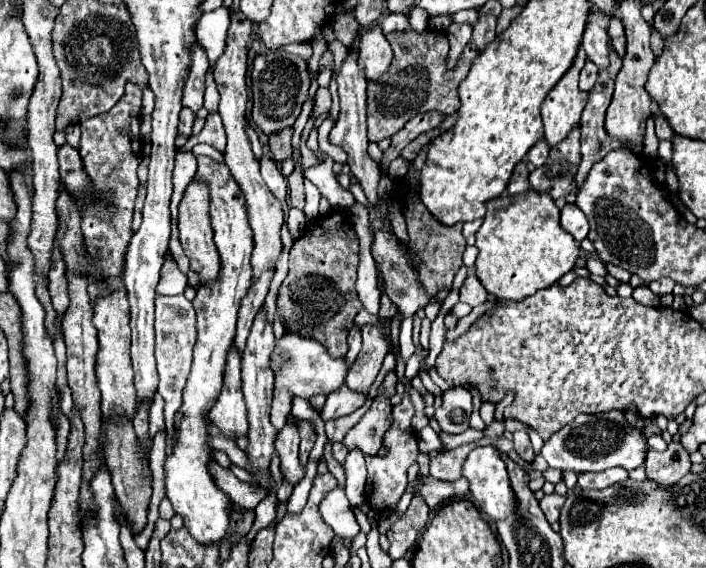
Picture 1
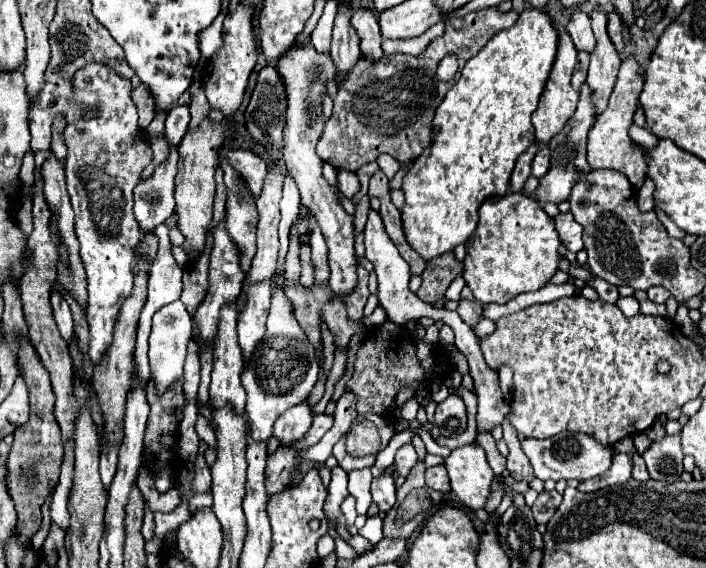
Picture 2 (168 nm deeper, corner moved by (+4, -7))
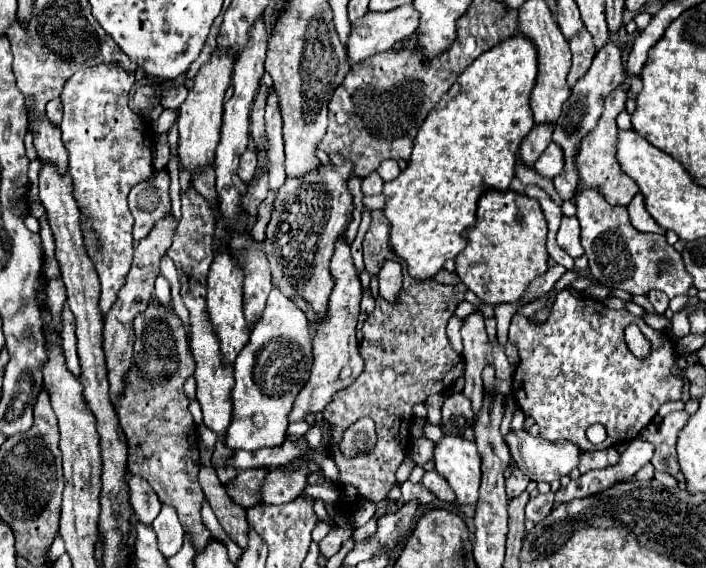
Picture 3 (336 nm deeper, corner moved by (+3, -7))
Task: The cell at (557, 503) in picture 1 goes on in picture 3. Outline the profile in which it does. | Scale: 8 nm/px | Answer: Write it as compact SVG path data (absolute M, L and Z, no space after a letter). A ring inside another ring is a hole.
M549 492L549 494L539 494L539 496L535 496L535 498L529 498L529 502L527 502L527 506L525 506L525 516L529 518L529 520L533 520L533 522L539 522L539 520L543 520L553 508L551 508L551 496L553 496L553 492Z

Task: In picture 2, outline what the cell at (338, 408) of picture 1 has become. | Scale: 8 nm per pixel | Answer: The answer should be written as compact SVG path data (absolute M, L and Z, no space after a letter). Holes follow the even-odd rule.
M322 412L322 414L314 414L314 422L312 422L310 430L306 432L304 440L300 440L298 444L292 444L292 448L306 450L306 448L314 446L314 444L326 434L326 430L330 430L330 424L332 424L332 422L334 422L334 416L330 416L330 414L326 414L326 412Z

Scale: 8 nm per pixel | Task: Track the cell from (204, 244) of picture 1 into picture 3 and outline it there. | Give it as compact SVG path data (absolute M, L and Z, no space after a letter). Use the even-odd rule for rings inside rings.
M215 48L211 52L211 60L199 68L185 102L179 106L177 152L179 152L179 162L191 172L197 172L203 166L209 166L215 158L215 148L219 144L221 116L223 116L223 98L225 98L227 88L231 86L233 62L235 62L235 52L231 52L229 48Z

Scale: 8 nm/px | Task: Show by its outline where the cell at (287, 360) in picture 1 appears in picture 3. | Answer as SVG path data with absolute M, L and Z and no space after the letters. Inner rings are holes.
M277 288L271 290L265 312L253 326L251 340L239 352L233 368L245 374L235 376L231 390L233 416L225 430L225 446L231 450L251 450L283 444L287 438L285 418L311 370L311 334L307 316Z

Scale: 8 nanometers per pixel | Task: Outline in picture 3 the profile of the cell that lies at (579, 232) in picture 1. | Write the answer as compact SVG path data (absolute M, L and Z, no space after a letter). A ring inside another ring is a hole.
M563 216L561 228L557 232L557 244L573 258L583 256L583 246L579 240L579 220L575 216L571 216L571 218Z

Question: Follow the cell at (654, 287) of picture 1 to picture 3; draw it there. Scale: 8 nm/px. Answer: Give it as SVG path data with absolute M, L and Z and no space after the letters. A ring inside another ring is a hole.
M651 290L651 292L647 294L647 298L649 298L649 300L651 300L651 304L655 306L655 312L657 312L657 314L663 314L663 312L669 308L669 298L667 298L667 294L665 294L665 292Z

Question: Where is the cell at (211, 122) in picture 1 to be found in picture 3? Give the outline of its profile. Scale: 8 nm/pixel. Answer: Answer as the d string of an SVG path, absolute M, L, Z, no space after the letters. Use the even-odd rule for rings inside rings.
M245 150L243 156L241 156L241 162L239 162L239 178L243 182L251 180L253 174L255 174L255 168L257 168L257 154L255 154L255 150Z

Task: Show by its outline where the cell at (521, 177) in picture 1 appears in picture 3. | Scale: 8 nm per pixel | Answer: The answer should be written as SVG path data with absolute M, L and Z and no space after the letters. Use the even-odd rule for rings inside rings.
M535 124L531 128L531 132L523 138L521 158L525 164L535 164L535 160L541 156L541 152L551 142L553 128L555 128L555 124Z

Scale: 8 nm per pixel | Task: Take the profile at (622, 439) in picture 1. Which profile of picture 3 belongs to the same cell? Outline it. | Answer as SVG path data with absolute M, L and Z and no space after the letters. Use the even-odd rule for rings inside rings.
M509 430L507 436L505 436L505 444L509 446L509 452L511 452L511 458L513 458L515 466L529 480L535 480L535 482L553 482L553 480L559 480L561 476L569 474L579 464L581 450L575 448L575 444L571 444L569 440L549 442L549 440L543 440L541 436L531 436L525 430Z

